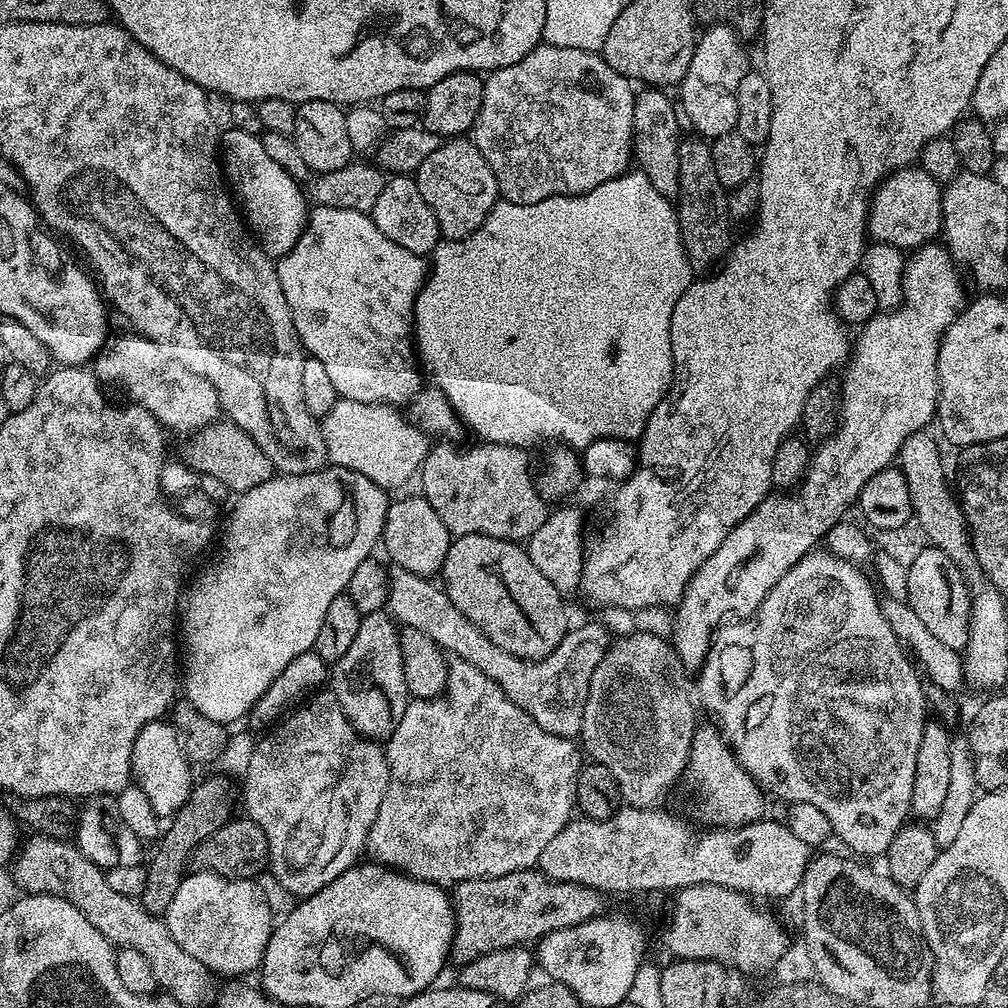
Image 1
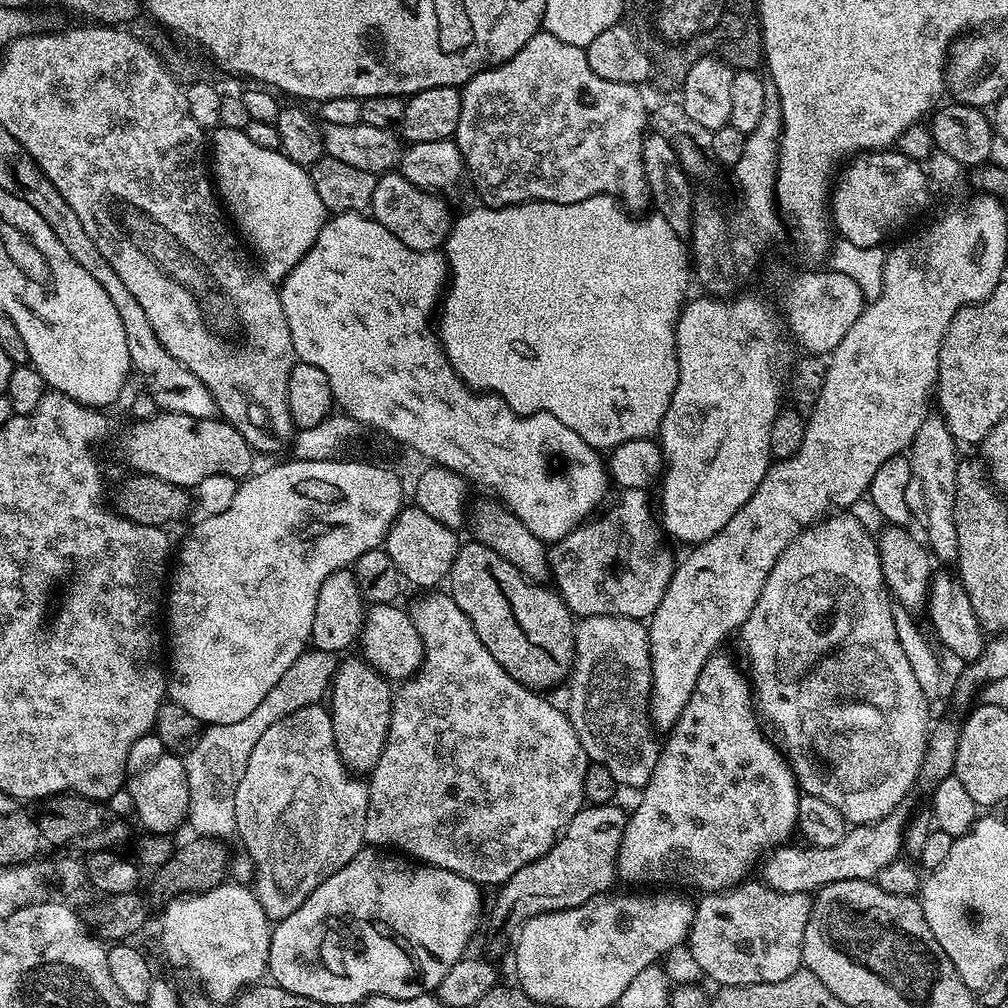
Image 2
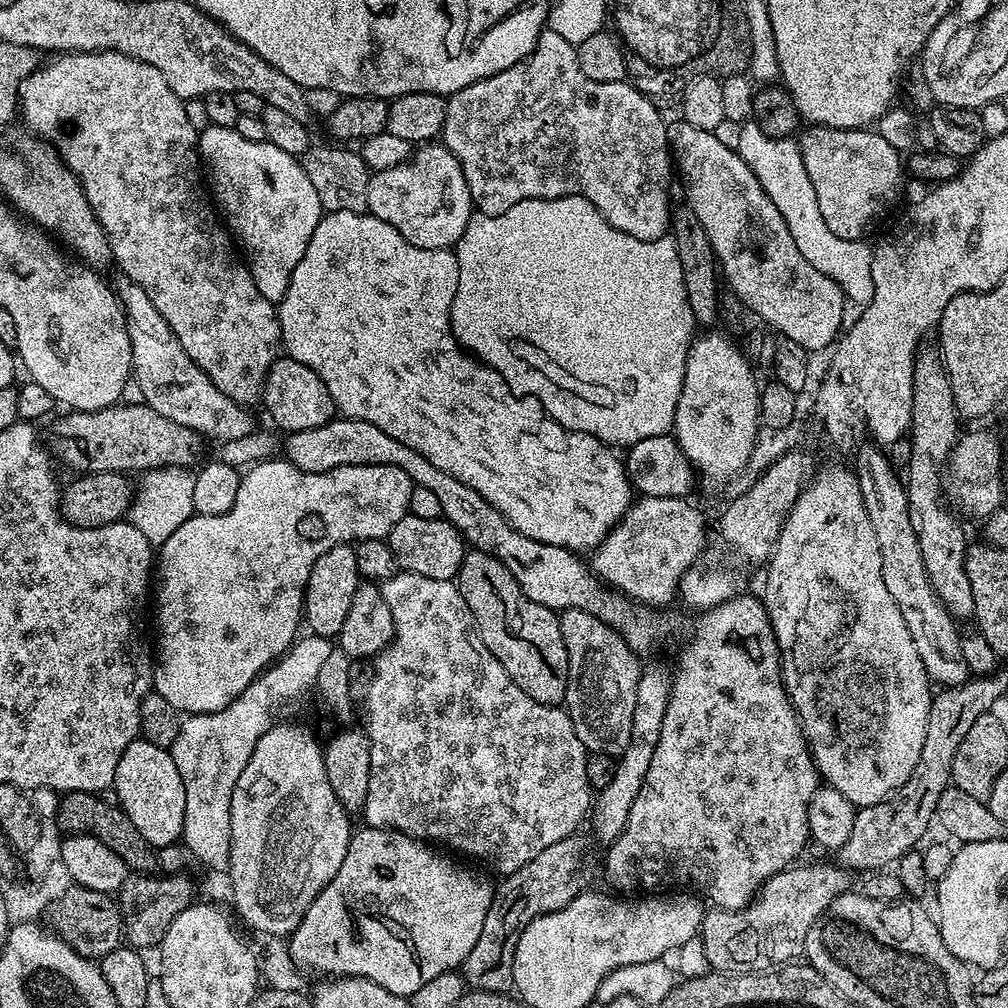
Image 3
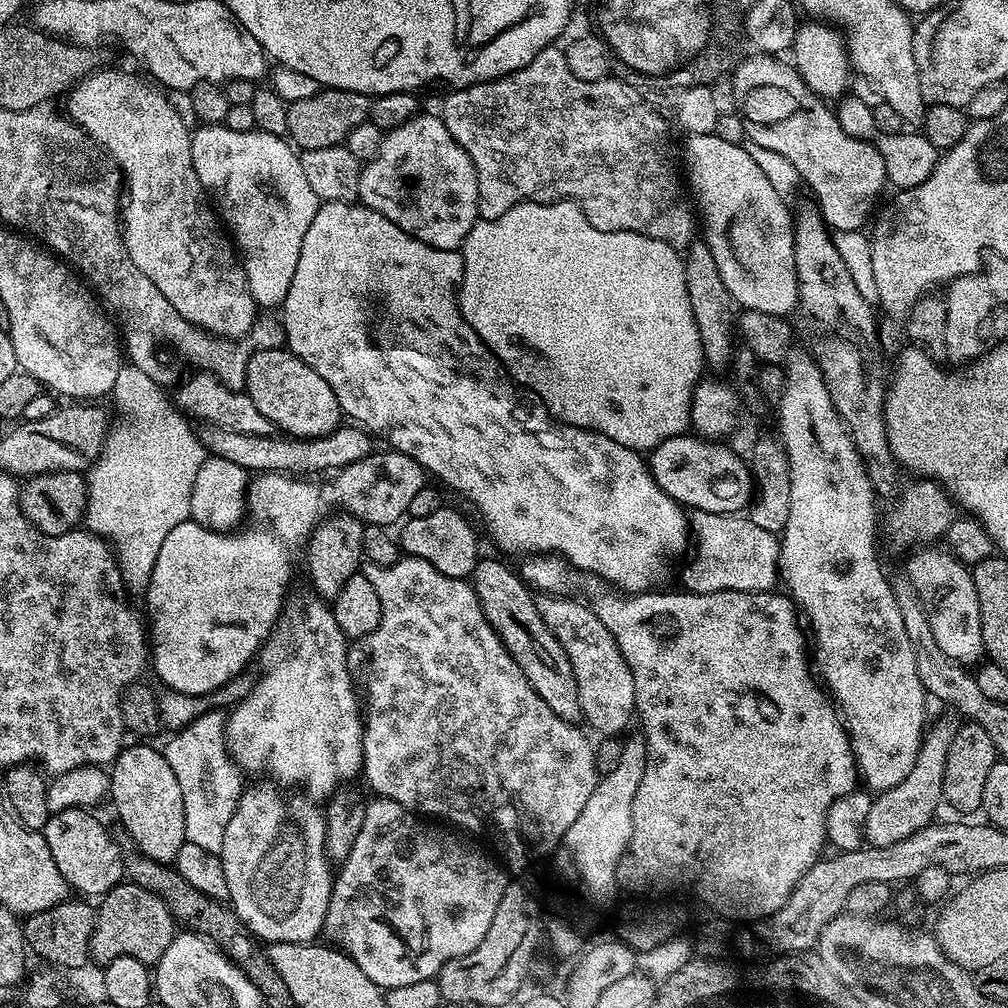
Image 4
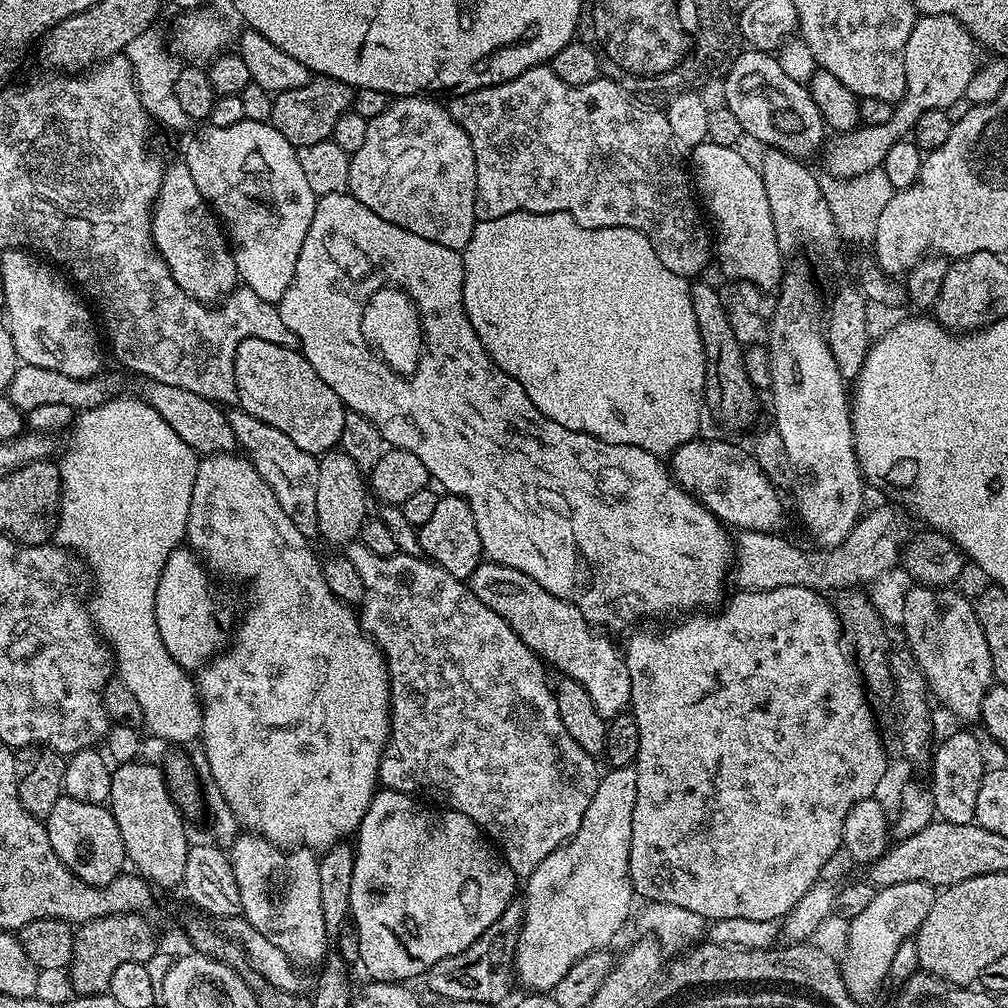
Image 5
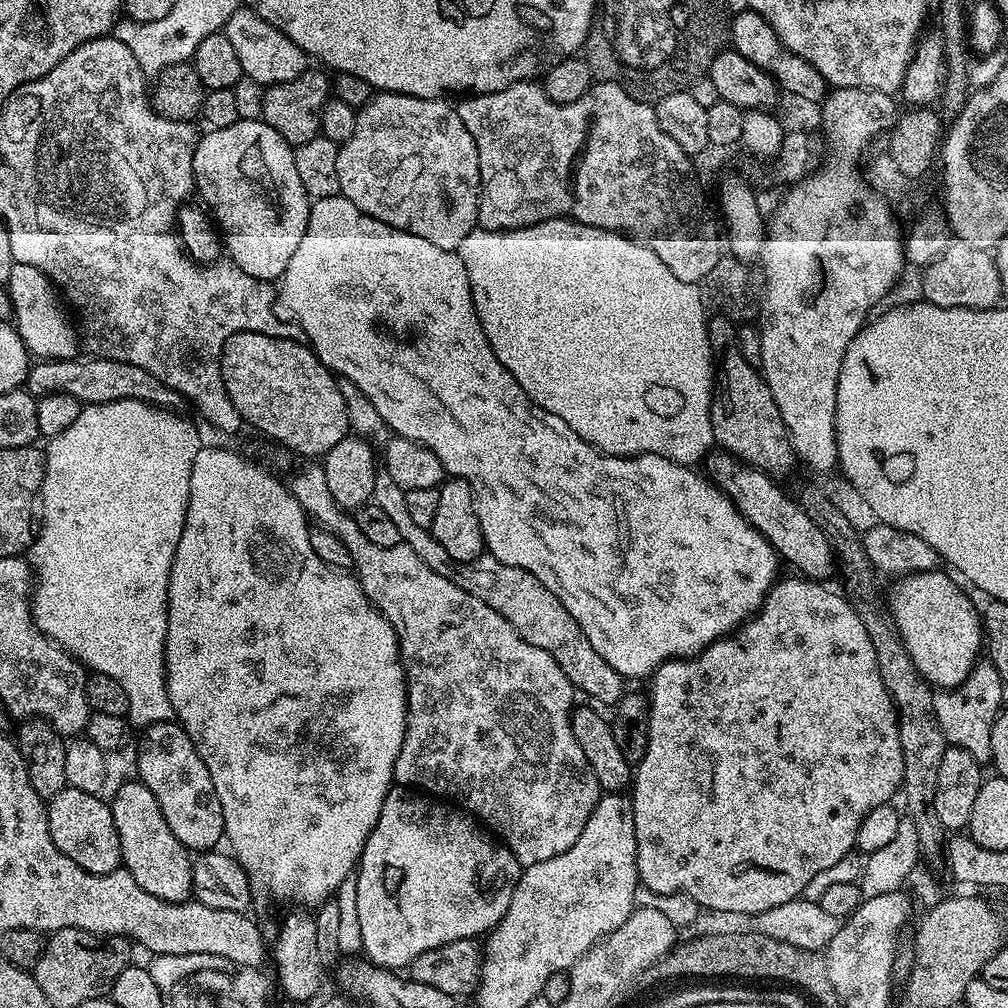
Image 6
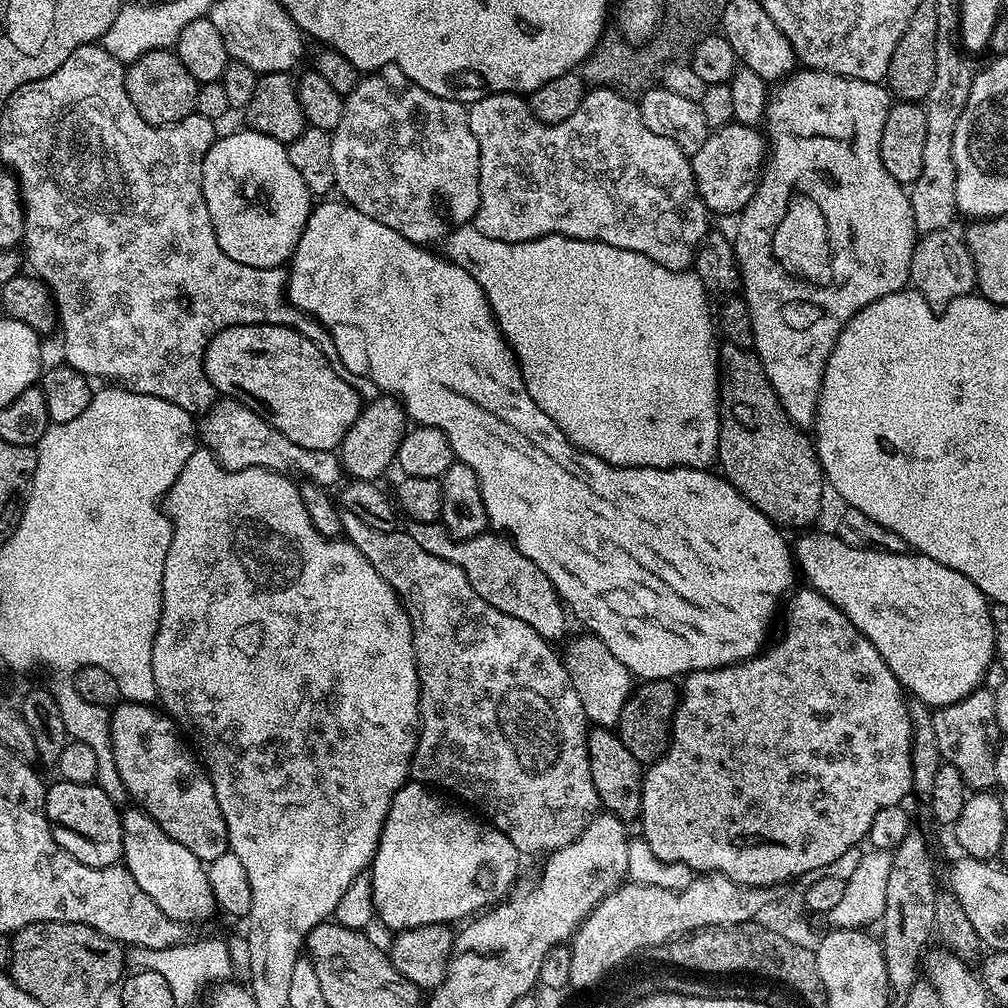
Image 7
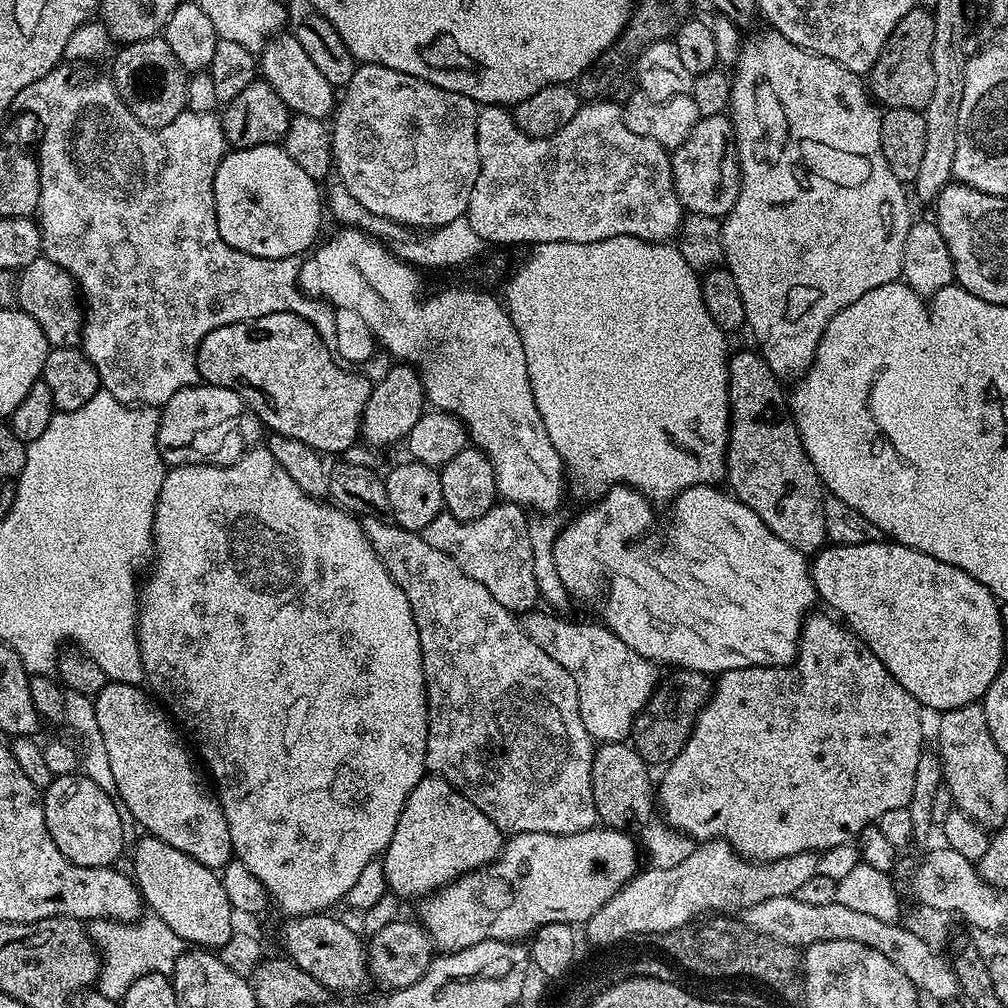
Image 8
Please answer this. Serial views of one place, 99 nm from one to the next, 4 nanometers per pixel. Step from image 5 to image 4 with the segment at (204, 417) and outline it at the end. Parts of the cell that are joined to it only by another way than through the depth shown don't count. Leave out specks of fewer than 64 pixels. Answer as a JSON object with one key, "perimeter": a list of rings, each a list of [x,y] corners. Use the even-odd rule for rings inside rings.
{"perimeter":[[[204,426],[199,429],[198,435],[204,444],[205,449],[211,455],[218,458],[226,458],[226,462],[234,462],[234,466],[242,466],[249,474],[261,472],[279,472],[281,474],[312,474],[308,472],[328,472],[339,470],[358,462],[362,458],[372,455],[374,451],[373,437],[359,426],[341,426],[335,428],[328,436],[319,436],[313,440],[298,440],[287,434],[273,434],[270,436],[255,436],[245,432],[235,432],[225,428],[213,428]]]}

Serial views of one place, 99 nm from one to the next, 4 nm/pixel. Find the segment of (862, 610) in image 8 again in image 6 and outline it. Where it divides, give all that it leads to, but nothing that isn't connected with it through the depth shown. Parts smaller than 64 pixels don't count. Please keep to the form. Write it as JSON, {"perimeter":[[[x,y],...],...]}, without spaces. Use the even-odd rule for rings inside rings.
{"perimeter":[[[716,450],[707,457],[706,475],[717,488],[736,503],[736,509],[762,533],[770,543],[781,561],[793,564],[801,577],[810,580],[827,581],[834,568],[834,553],[828,535],[810,520],[806,511],[802,510],[797,501],[787,496],[773,477],[760,468],[751,468],[743,464],[737,456],[723,450]],[[944,570],[899,577],[886,607],[910,654],[910,662],[933,689],[957,688],[970,674],[982,652],[982,616],[972,600]]]}

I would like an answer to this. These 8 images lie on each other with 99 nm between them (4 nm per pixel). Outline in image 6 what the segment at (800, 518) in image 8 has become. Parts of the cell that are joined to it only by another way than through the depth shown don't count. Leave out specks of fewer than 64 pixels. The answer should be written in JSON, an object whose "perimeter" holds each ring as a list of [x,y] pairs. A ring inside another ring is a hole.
{"perimeter":[[[709,315],[708,337],[714,373],[710,410],[713,441],[751,468],[760,468],[769,474],[786,471],[791,464],[797,463],[796,453],[792,451],[788,431],[782,422],[782,414],[778,414],[778,402],[774,402],[770,386],[758,369],[742,358],[742,350],[736,345],[737,325],[726,316]]]}

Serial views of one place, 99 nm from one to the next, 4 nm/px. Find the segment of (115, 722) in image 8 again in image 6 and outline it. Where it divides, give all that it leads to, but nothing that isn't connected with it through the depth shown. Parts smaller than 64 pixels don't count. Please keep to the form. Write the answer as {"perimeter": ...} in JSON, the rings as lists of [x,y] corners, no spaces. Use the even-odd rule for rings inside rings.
{"perimeter":[[[158,720],[143,729],[140,753],[136,756],[135,775],[158,798],[162,806],[162,818],[174,830],[174,838],[182,842],[189,853],[199,854],[217,847],[225,839],[222,802],[214,794],[214,782],[210,782],[210,770],[198,754],[194,742],[178,722]]]}

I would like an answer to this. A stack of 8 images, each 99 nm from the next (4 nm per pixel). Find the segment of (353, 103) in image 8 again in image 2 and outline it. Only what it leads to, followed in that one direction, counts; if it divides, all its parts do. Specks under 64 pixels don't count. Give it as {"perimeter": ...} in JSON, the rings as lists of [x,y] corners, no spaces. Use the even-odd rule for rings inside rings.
{"perimeter":[[[385,174],[377,179],[374,186],[370,215],[373,220],[386,226],[386,230],[390,230],[398,242],[406,242],[410,250],[435,252],[443,249],[448,231],[454,223],[453,213],[448,213],[448,204],[444,200],[447,199],[443,195],[425,192],[402,175]]]}

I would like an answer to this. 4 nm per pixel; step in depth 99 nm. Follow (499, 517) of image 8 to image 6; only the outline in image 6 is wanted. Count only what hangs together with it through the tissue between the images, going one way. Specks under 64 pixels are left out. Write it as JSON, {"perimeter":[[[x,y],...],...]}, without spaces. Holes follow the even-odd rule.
{"perimeter":[[[378,474],[374,478],[372,500],[394,521],[394,526],[398,526],[401,541],[406,546],[410,546],[410,550],[414,550],[414,554],[418,554],[418,558],[422,558],[422,562],[426,562],[426,566],[434,570],[434,574],[442,574],[450,578],[455,584],[462,586],[462,590],[486,602],[490,610],[498,610],[498,614],[502,614],[502,618],[506,618],[506,622],[510,622],[510,626],[514,626],[514,630],[518,630],[518,634],[526,638],[530,646],[538,646],[546,650],[546,654],[550,654],[554,662],[562,666],[566,678],[570,678],[573,689],[580,691],[581,688],[586,695],[601,700],[601,702],[596,701],[601,705],[614,706],[620,701],[620,697],[626,691],[625,677],[619,676],[614,666],[606,663],[602,654],[598,654],[594,646],[590,646],[582,626],[574,622],[570,610],[562,606],[557,596],[550,594],[550,590],[546,590],[546,586],[542,586],[542,582],[538,582],[534,574],[518,566],[506,566],[506,562],[498,562],[498,558],[493,556],[485,554],[476,560],[471,560],[469,564],[460,564],[452,560],[450,554],[446,554],[446,549],[438,546],[429,529],[418,526],[418,522],[410,519],[410,513],[406,511],[404,494],[398,482],[394,482],[386,474]]]}

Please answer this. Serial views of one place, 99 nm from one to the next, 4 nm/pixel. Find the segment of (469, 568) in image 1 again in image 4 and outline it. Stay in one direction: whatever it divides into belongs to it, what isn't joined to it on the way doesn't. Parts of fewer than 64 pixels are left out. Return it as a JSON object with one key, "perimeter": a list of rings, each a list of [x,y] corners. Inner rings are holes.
{"perimeter":[[[484,559],[477,563],[471,574],[470,583],[476,591],[486,622],[504,643],[510,658],[514,660],[518,670],[522,670],[534,694],[538,694],[538,698],[542,698],[542,702],[546,702],[546,706],[550,706],[550,710],[554,710],[558,718],[569,722],[579,721],[580,703],[574,670],[566,658],[566,650],[562,650],[558,638],[550,634],[528,585],[502,561]]]}

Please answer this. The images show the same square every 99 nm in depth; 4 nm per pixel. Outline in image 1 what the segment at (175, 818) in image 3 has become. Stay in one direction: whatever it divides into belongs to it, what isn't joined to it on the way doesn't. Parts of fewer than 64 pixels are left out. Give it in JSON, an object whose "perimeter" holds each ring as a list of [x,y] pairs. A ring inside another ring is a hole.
{"perimeter":[[[158,719],[140,731],[132,751],[132,780],[146,794],[157,816],[171,818],[184,805],[194,787],[192,772],[193,765],[182,754],[182,746],[178,746],[178,738],[171,723]]]}

